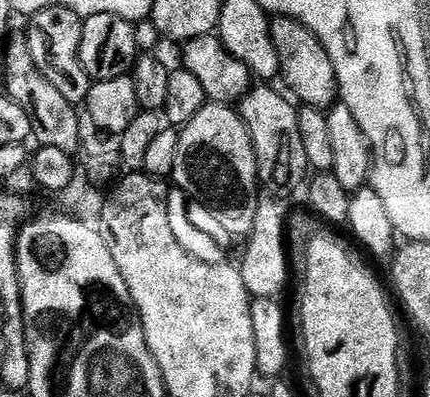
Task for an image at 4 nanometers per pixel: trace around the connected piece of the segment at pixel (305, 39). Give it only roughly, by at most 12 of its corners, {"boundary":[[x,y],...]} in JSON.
{"boundary":[[277,16],[279,76],[302,105],[332,109],[337,75],[323,42]]}

